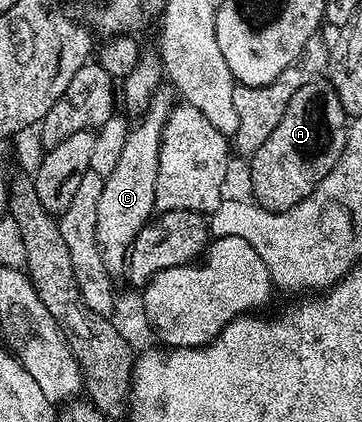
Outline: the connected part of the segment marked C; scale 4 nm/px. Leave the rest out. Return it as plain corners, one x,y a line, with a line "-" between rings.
161,86
153,92
146,114
129,127
126,147
118,157
118,166
104,177
102,198
98,198
98,226
96,241
109,272
123,273
128,262
128,252
134,238
144,229
145,223
154,216
156,187
158,186
158,158
160,135
166,126
166,118
174,107
174,92
171,87

